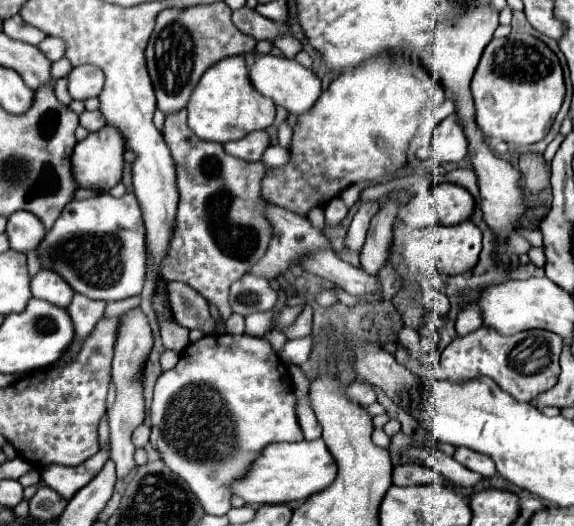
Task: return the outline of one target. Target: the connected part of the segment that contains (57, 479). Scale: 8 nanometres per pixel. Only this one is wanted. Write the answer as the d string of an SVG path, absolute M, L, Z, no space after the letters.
M100 450L80 466L44 466L40 468L42 482L56 490L62 498L70 500L80 488L84 488L104 466L110 450Z

